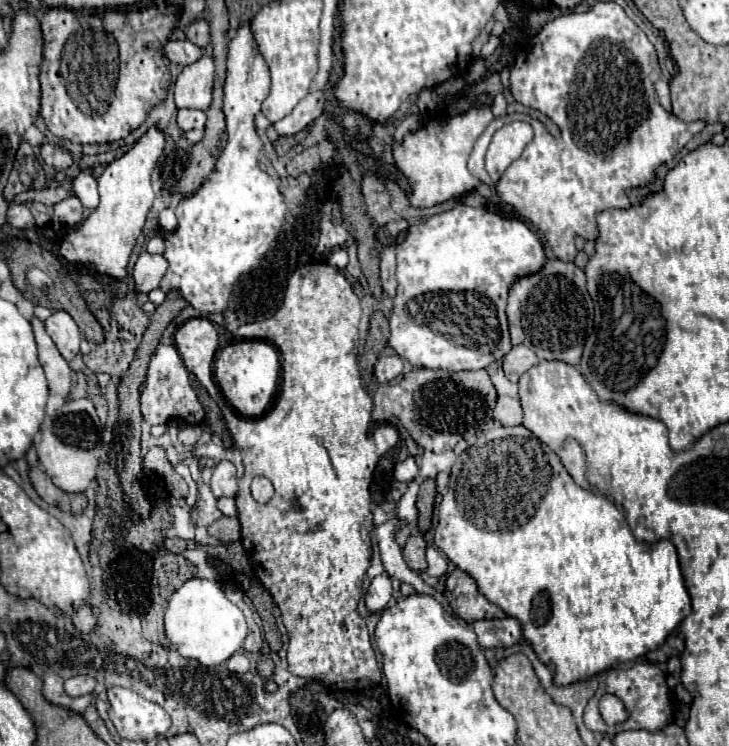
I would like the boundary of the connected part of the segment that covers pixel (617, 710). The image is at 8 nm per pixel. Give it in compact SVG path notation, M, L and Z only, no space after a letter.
M605 694L601 700L599 700L599 712L603 716L603 720L613 726L613 724L619 724L619 722L625 722L629 718L623 702L613 696L613 694Z

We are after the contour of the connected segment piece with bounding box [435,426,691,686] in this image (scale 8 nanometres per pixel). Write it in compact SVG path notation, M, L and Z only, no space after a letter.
M493 426L487 430L473 446L469 446L455 462L451 470L451 482L449 490L441 500L439 506L439 524L435 528L435 546L441 548L447 558L465 570L477 584L477 590L493 604L497 604L507 616L517 618L521 622L523 638L533 646L537 658L543 664L551 664L555 670L555 682L559 686L567 686L567 682L579 682L579 678L591 678L597 676L603 670L609 670L617 666L619 662L635 660L655 648L659 648L665 638L679 626L679 622L691 614L691 600L685 590L685 582L679 570L677 550L669 540L659 540L653 544L639 544L629 526L625 516L615 508L613 502L609 502L605 496L597 496L591 490L583 490L573 482L573 478L563 468L559 456L549 450L537 436L533 436L525 426Z

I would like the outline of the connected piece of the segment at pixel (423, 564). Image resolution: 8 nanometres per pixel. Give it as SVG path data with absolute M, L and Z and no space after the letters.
M411 536L403 548L405 562L411 570L415 572L425 572L427 570L427 560L425 560L425 540L421 536Z

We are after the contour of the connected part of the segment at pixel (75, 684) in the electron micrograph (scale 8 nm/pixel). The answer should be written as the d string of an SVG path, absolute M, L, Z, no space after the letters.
M73 676L69 680L65 680L65 690L69 696L85 696L91 694L95 688L95 680L91 676Z

